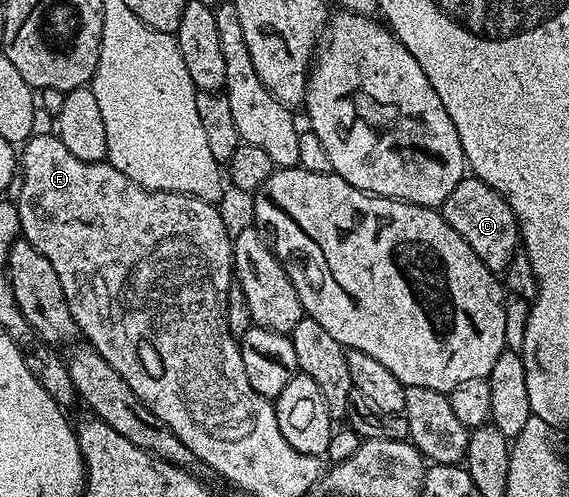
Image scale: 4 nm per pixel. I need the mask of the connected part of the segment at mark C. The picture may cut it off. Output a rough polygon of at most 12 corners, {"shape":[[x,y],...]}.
{"shape":[[465,177],[438,208],[478,261],[501,273],[518,255],[510,205]]}

